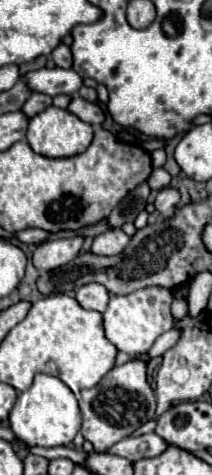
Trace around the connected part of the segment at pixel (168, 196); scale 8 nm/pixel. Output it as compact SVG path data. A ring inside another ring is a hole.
M165 187L165 189L161 189L161 191L157 193L155 209L157 209L161 215L169 217L169 215L173 215L179 199L181 199L181 193L179 193L175 187Z

